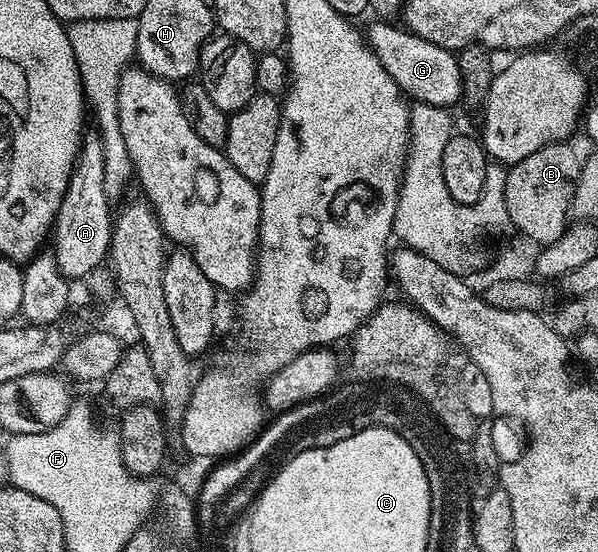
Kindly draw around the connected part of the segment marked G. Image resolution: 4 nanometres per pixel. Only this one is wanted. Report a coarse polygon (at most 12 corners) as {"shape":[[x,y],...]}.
{"shape":[[390,20],[368,42],[415,103],[463,97],[457,57]]}

